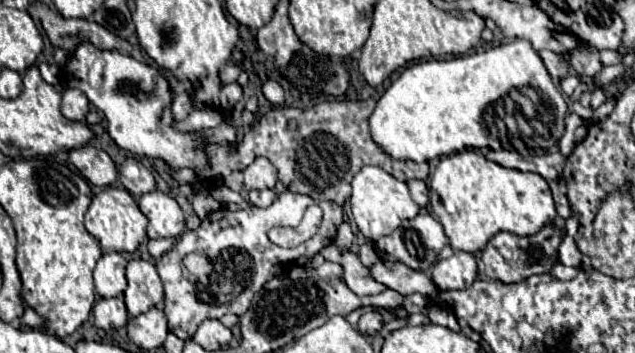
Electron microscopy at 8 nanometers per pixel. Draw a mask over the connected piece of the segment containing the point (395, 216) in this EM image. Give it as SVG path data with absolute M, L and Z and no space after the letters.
M363 167L353 177L351 187L353 187L353 193L351 193L349 201L351 201L353 219L359 227L359 231L371 241L377 241L379 237L391 235L401 225L401 221L413 219L419 213L419 205L413 203L407 183L395 179L393 175L389 175L381 167Z

